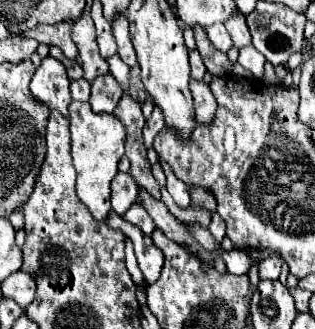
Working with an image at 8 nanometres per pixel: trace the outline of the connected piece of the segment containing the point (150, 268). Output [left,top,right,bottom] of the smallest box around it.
[106,214,164,284]

